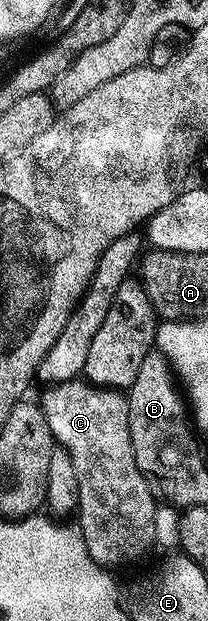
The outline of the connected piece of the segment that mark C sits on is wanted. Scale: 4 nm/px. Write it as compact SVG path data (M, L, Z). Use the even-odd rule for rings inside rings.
M82 380L63 382L45 391L42 409L46 424L50 424L50 432L57 443L70 452L70 460L74 460L74 472L78 475L78 525L86 540L86 552L90 552L92 559L105 568L120 566L123 562L142 557L154 546L154 512L158 502L134 460L127 399L121 393L106 388L97 392Z

